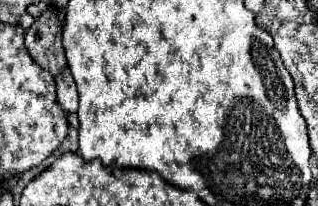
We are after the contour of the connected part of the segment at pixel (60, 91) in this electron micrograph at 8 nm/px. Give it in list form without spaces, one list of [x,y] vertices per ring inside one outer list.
[[[65,67],[63,71],[59,71],[59,73],[55,75],[55,83],[57,83],[57,101],[59,101],[69,113],[75,113],[75,111],[77,111],[79,97],[77,97],[77,87],[75,87],[75,81],[73,81],[73,77],[71,77],[69,67]]]

